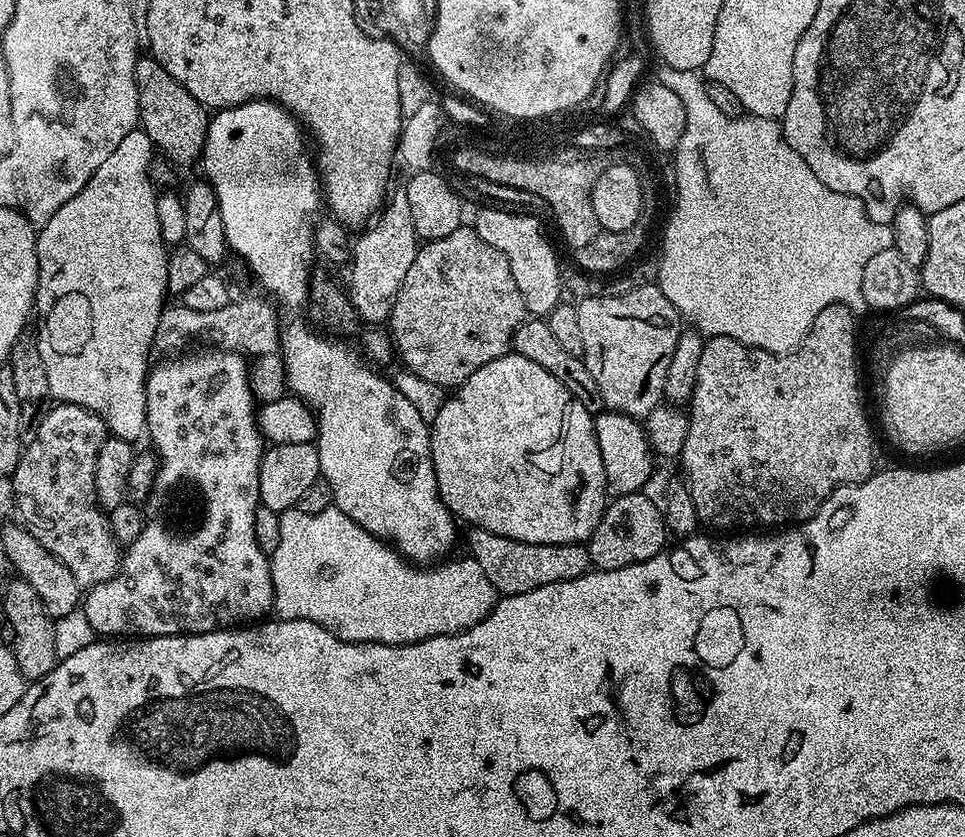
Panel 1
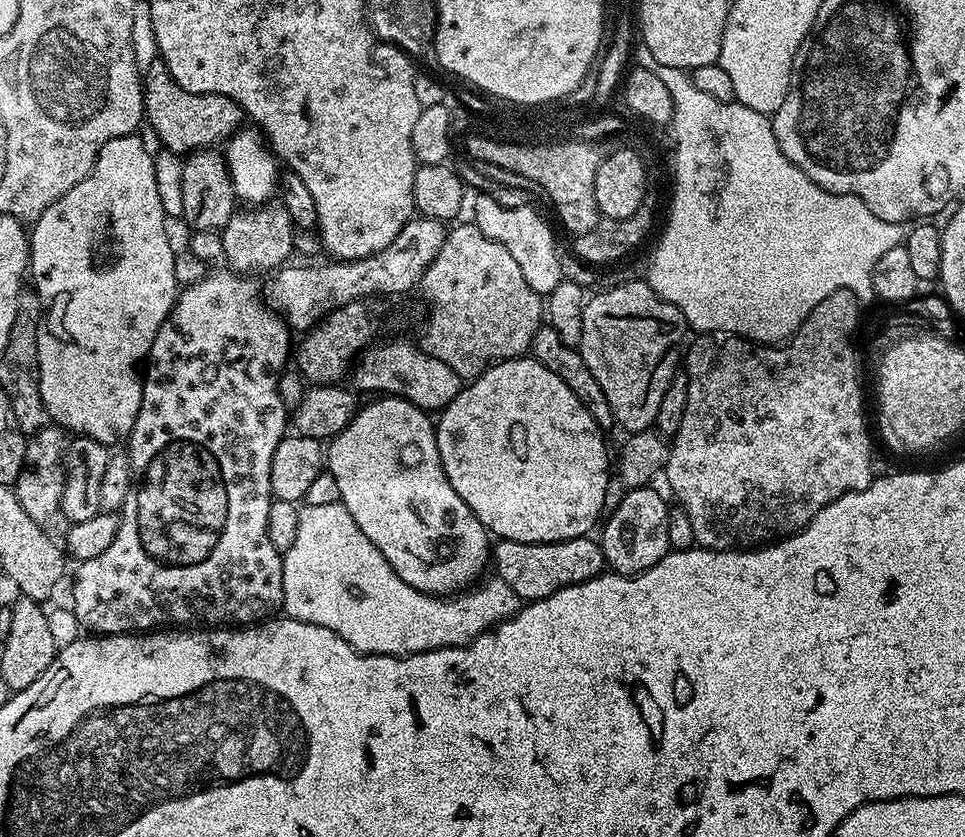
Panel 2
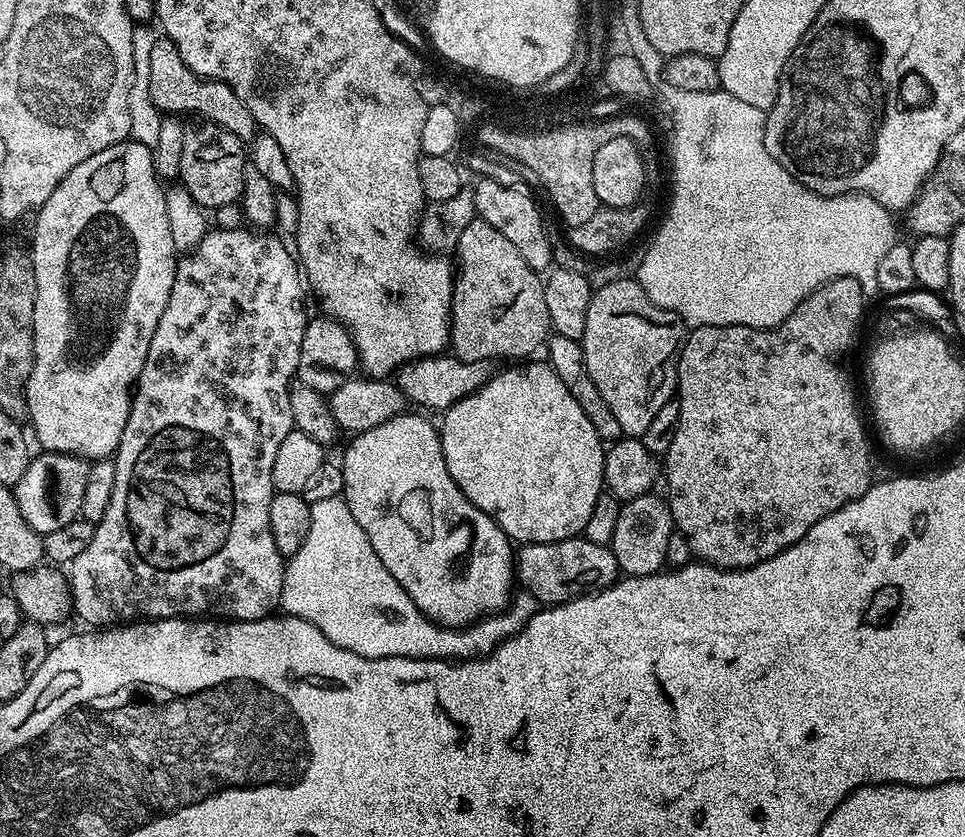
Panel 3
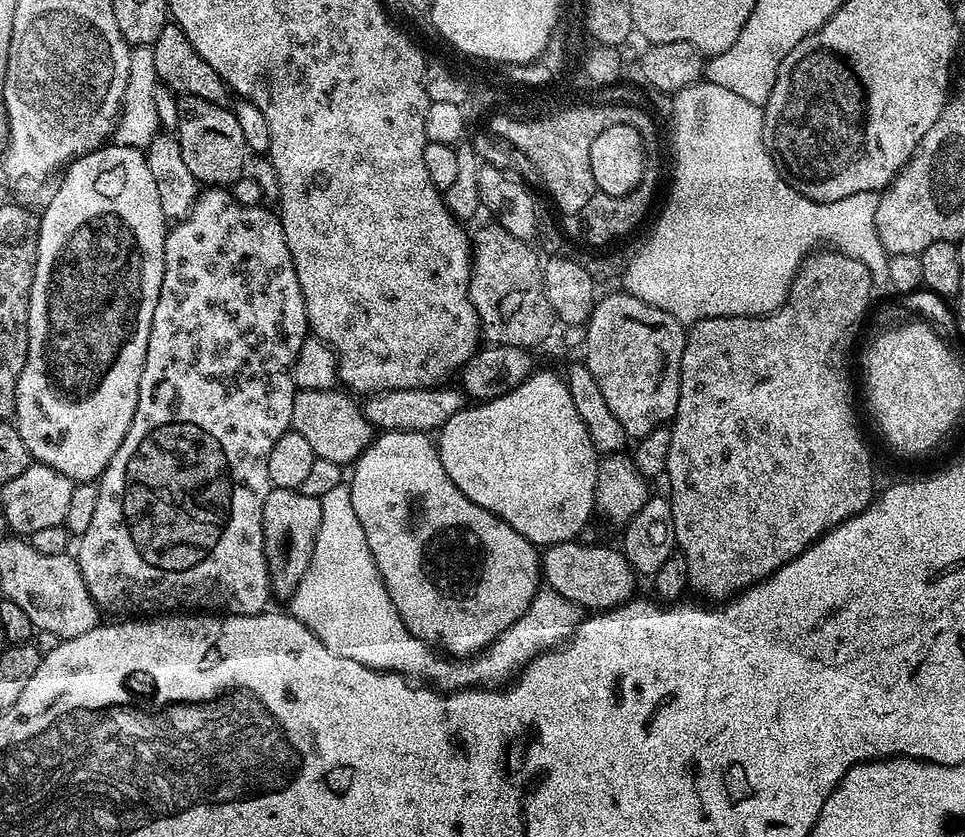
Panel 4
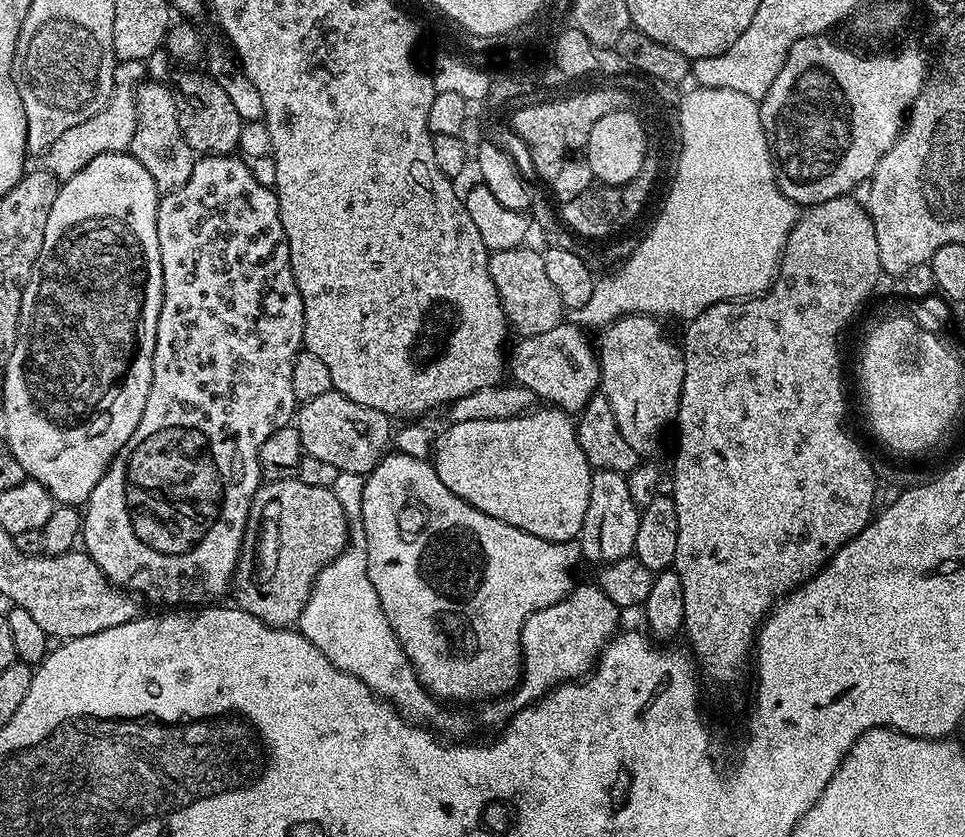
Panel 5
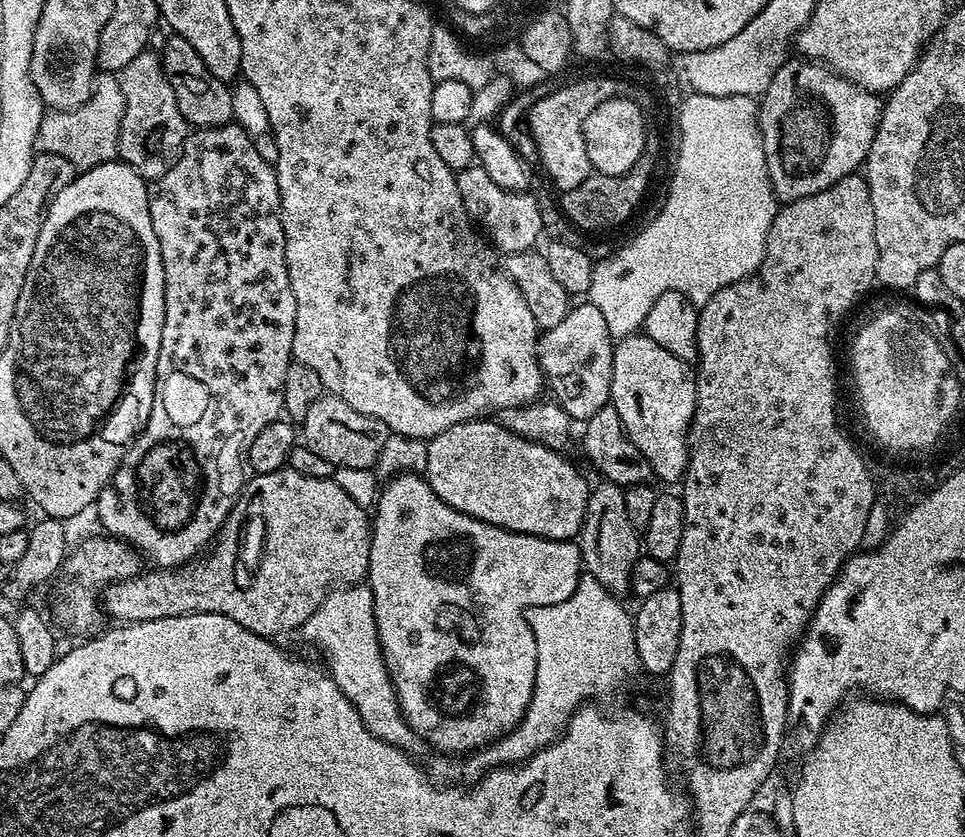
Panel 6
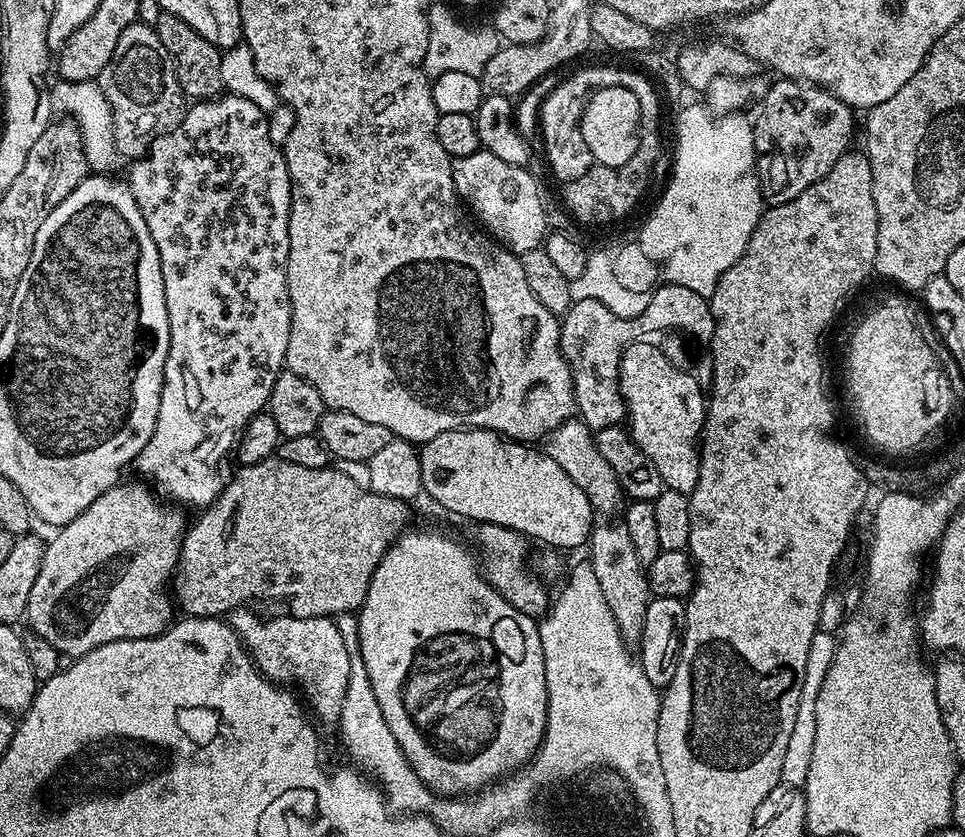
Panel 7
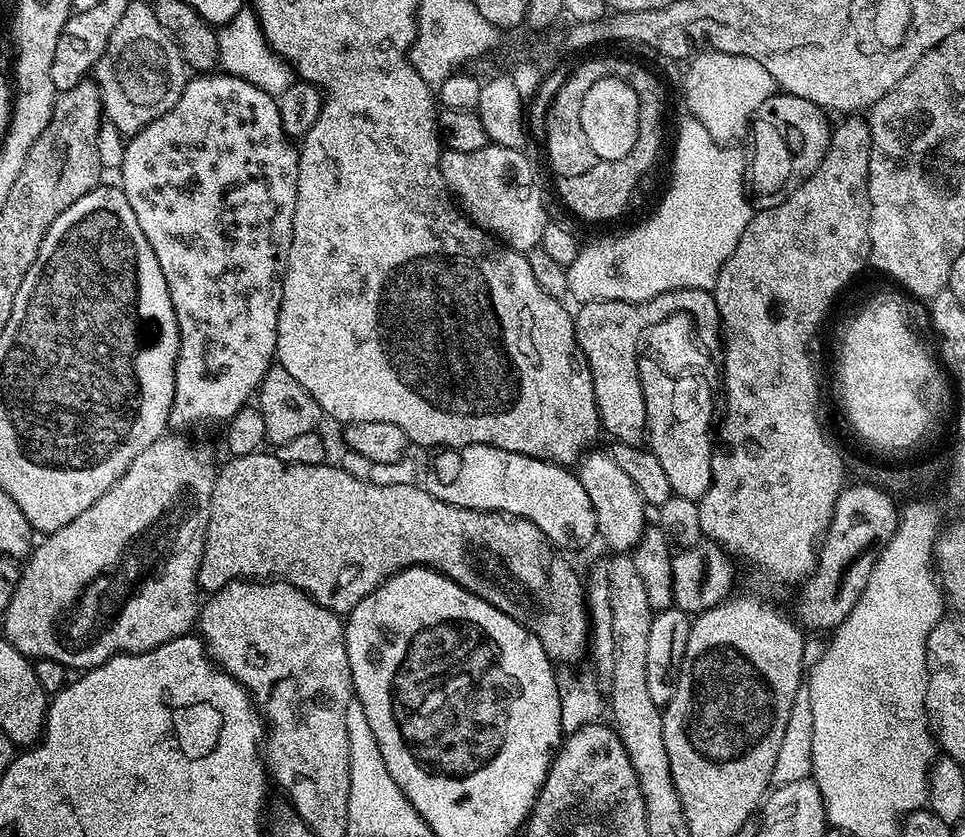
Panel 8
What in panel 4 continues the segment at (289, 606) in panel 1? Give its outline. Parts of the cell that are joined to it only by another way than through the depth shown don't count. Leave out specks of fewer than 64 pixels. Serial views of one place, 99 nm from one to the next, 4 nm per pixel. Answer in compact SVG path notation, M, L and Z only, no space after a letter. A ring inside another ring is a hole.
M347 483L334 486L334 490L319 497L322 510L320 529L316 531L316 541L310 562L306 566L306 574L302 574L302 582L290 597L290 615L302 626L306 626L338 658L350 658L354 662L362 662L362 666L373 668L379 672L397 672L407 676L413 682L427 682L431 687L442 692L459 692L461 688L498 688L507 685L519 673L520 669L536 656L561 647L571 637L582 619L582 609L570 598L562 598L552 588L541 587L530 606L498 638L488 647L467 658L453 658L422 638L410 634L406 622L402 622L402 614L394 606L390 594L380 577L378 566L370 554L370 546L366 542L366 534L362 534L362 522L358 522L358 513L354 510L354 502L350 498L350 487Z

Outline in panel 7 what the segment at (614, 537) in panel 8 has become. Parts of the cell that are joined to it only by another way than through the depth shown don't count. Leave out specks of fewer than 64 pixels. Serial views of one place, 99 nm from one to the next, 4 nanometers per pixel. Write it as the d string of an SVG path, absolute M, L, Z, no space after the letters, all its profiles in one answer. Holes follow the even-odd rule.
M579 418L565 420L544 437L542 450L547 456L554 458L554 462L558 462L558 466L562 466L562 470L566 470L570 478L574 478L574 486L578 486L578 490L586 494L593 513L600 515L601 512L604 515L601 517L608 518L611 517L608 516L611 512L621 511L626 500L624 491L618 484L618 478L614 478L614 470L610 470L606 458L602 458L592 429L587 428L583 420Z

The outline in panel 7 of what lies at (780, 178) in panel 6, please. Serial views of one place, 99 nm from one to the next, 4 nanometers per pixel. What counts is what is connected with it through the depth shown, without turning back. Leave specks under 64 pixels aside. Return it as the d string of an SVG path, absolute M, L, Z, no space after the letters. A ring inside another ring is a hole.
M780 78L777 79L777 81L777 84L772 82L767 85L767 92L762 99L764 109L761 110L760 117L755 117L754 120L756 143L759 148L758 175L760 177L760 190L763 199L767 201L769 205L790 202L794 198L798 198L798 194L802 194L802 190L806 190L806 186L810 186L814 182L818 182L818 178L830 174L830 166L834 166L834 162L838 162L838 158L842 158L842 154L853 147L852 116L854 116L854 112L853 109L849 108L846 102L842 102L835 94L833 94L833 92L828 92L825 88L819 88L816 84L805 84L802 80L789 80L787 78Z

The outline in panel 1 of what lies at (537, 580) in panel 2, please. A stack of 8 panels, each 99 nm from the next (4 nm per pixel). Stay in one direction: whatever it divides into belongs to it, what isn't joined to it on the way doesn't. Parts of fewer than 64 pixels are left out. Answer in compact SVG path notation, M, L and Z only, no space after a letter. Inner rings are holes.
M485 528L469 531L468 548L471 559L486 570L486 578L495 586L497 593L504 596L526 594L554 582L566 582L589 571L590 561L587 547L579 544L527 544L502 534L487 532Z

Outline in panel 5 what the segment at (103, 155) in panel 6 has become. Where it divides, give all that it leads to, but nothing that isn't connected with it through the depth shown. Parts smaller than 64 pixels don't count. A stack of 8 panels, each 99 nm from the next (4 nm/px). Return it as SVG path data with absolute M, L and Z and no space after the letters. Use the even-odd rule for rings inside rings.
M140 60L119 61L114 72L111 98L106 107L93 118L88 118L84 122L72 126L61 137L56 138L41 155L41 167L63 182L104 153L127 151L132 142L137 122L136 89L145 79L146 68L147 65Z

